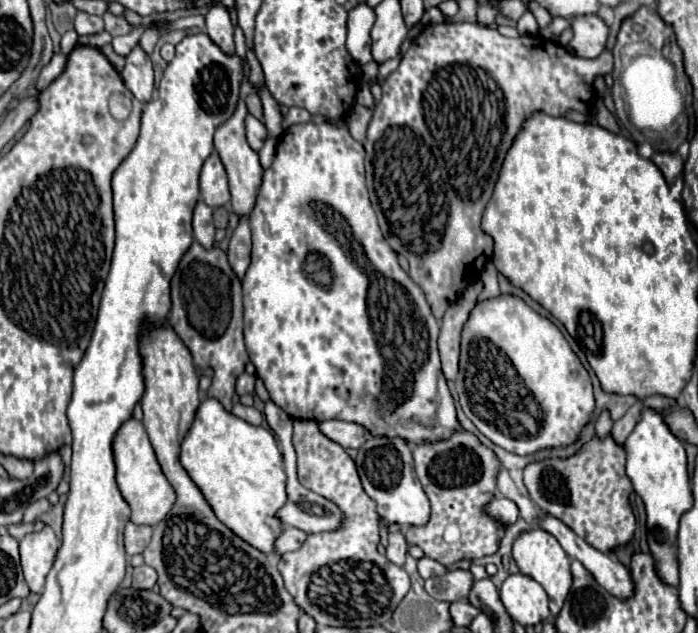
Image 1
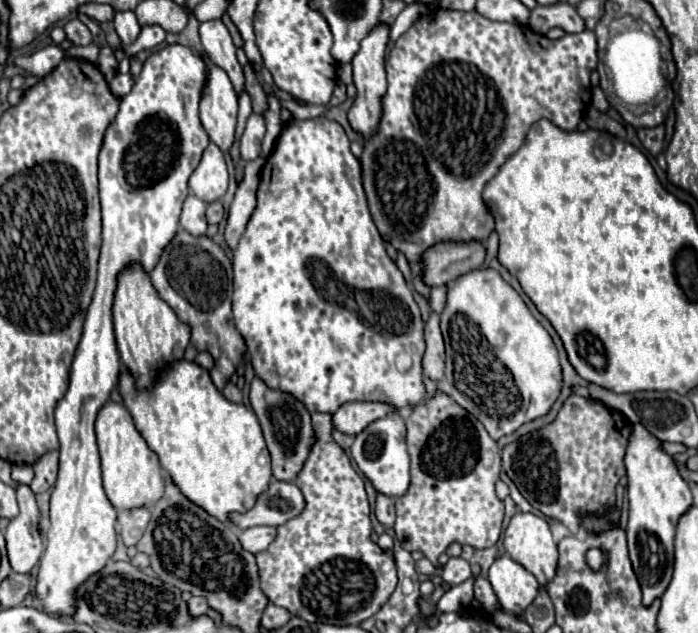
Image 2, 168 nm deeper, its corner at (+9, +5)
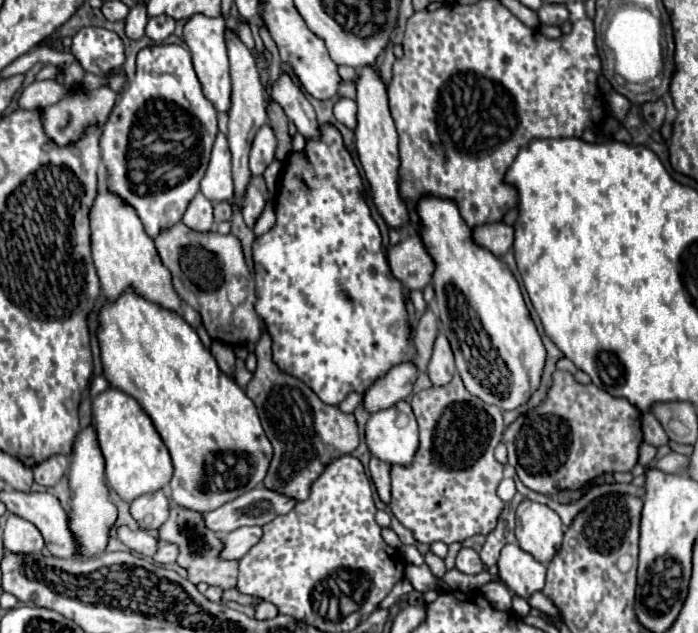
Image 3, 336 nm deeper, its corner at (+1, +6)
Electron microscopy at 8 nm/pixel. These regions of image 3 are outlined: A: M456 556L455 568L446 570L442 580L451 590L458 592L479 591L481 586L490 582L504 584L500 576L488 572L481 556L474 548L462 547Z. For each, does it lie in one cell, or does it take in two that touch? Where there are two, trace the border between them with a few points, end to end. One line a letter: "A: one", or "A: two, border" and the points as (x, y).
A: two, border (455, 567), (467, 574), (477, 573), (485, 569)

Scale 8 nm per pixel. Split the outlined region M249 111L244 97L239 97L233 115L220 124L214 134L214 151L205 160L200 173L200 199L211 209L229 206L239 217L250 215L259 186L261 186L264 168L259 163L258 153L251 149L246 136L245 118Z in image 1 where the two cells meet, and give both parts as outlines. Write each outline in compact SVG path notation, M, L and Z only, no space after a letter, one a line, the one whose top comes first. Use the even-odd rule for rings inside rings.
M239 97L233 115L227 118L223 124L220 124L214 134L214 151L219 153L225 172L228 176L228 185L230 188L229 208L239 217L250 215L255 201L259 186L261 186L264 168L259 163L258 153L251 149L246 136L245 118L249 111L244 101L244 97Z
M213 151L205 160L201 168L199 185L200 199L203 199L211 209L230 205L228 176L217 151Z

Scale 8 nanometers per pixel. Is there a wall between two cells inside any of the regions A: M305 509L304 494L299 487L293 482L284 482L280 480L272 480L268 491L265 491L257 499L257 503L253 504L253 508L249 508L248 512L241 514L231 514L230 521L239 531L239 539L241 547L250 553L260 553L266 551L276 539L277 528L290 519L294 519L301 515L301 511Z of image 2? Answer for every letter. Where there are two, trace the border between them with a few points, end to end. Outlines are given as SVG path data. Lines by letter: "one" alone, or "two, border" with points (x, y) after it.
A: two, border (276, 528), (272, 525), (255, 525), (239, 531)

